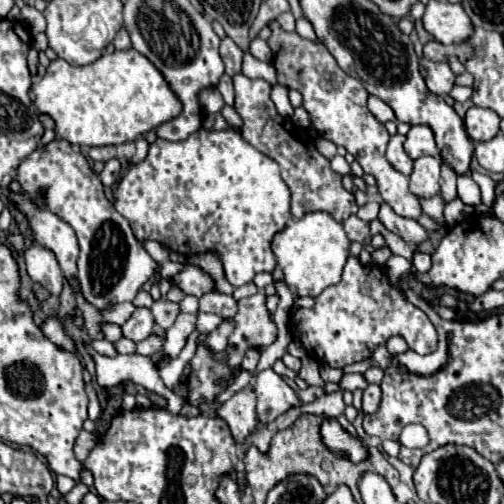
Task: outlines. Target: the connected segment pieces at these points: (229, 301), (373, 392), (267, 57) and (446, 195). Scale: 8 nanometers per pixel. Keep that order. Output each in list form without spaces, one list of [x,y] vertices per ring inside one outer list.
[[[208,292],[200,298],[200,312],[212,312],[220,318],[232,318],[238,312],[238,304],[232,296]]]
[[[368,384],[368,388],[364,390],[364,406],[362,406],[364,414],[372,414],[372,412],[378,410],[380,396],[382,396],[380,386],[378,384]]]
[[[256,36],[256,38],[252,40],[252,44],[250,44],[250,52],[252,52],[252,56],[256,56],[258,60],[272,62],[272,50],[270,50],[268,42],[262,40],[262,38],[258,38],[258,36]]]
[[[444,162],[442,164],[442,176],[440,176],[440,196],[442,196],[444,204],[456,198],[456,178],[458,178],[456,172]]]

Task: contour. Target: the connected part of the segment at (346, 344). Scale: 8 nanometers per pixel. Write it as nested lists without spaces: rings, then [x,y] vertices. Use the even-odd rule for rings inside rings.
[[[352,256],[344,266],[342,280],[334,286],[328,286],[316,298],[314,308],[298,308],[292,314],[292,324],[294,336],[308,350],[308,354],[332,368],[344,368],[346,364],[354,364],[372,356],[374,348],[378,344],[386,344],[386,340],[394,334],[400,334],[418,354],[436,350],[438,342],[436,330],[426,314],[402,298],[388,274],[384,270],[378,274],[376,264],[364,266]]]

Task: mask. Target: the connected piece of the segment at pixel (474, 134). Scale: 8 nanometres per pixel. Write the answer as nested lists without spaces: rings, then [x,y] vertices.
[[[480,106],[468,108],[464,116],[464,124],[468,130],[468,136],[474,142],[486,142],[492,140],[500,132],[500,118],[496,112]]]

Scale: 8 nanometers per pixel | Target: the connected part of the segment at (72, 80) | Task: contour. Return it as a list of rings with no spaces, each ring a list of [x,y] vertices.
[[[128,48],[124,52],[114,50],[112,54],[104,52],[100,60],[86,66],[70,66],[60,58],[52,60],[46,70],[46,76],[32,86],[32,96],[36,108],[54,118],[58,138],[78,146],[108,146],[108,144],[132,142],[138,136],[158,128],[160,124],[176,118],[182,112],[182,102],[172,92],[162,72],[134,48]]]

